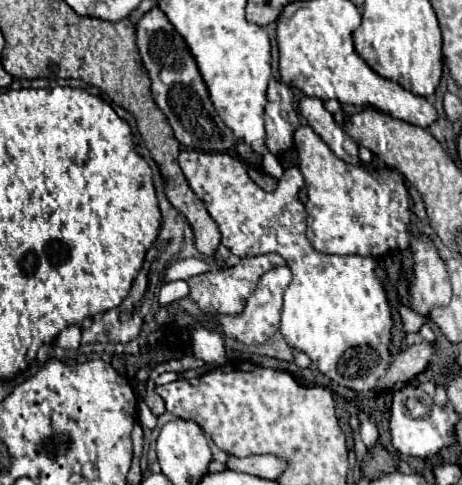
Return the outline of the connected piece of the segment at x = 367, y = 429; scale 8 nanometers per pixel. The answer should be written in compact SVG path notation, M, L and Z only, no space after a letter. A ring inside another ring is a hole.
M364 417L362 425L360 425L360 437L362 437L362 441L366 443L368 449L376 443L376 439L378 439L378 427L374 425L374 421L370 417Z

